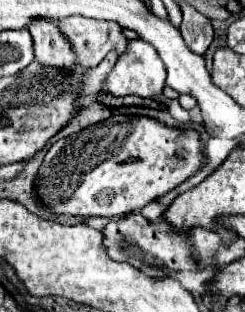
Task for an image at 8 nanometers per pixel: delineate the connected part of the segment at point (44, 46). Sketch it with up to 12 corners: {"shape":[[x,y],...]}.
{"shape":[[55,21],[29,25],[35,61],[75,71],[75,53]]}

